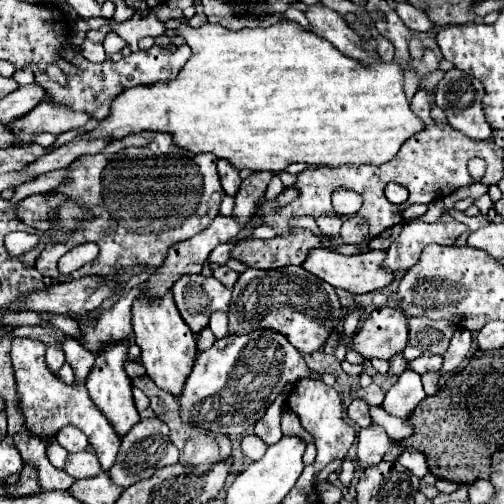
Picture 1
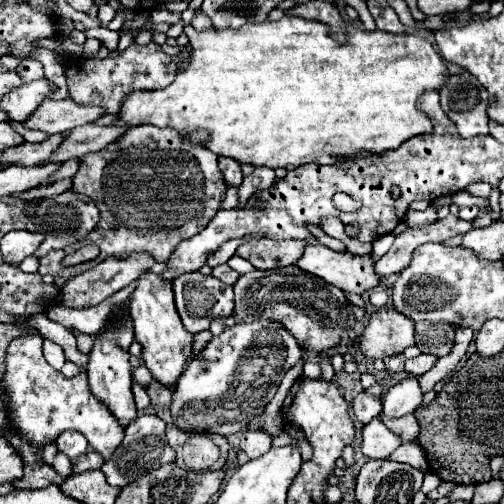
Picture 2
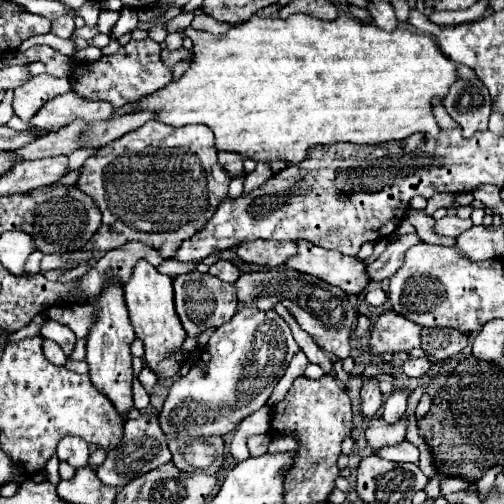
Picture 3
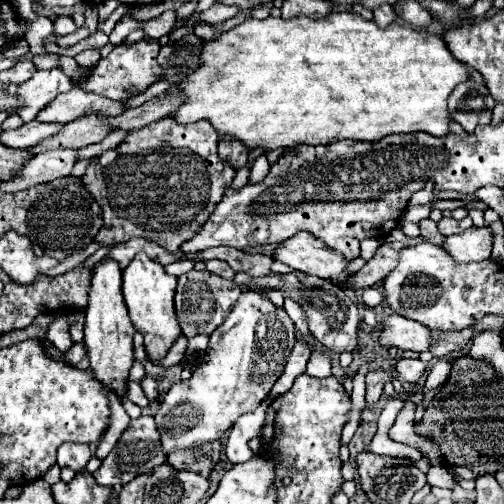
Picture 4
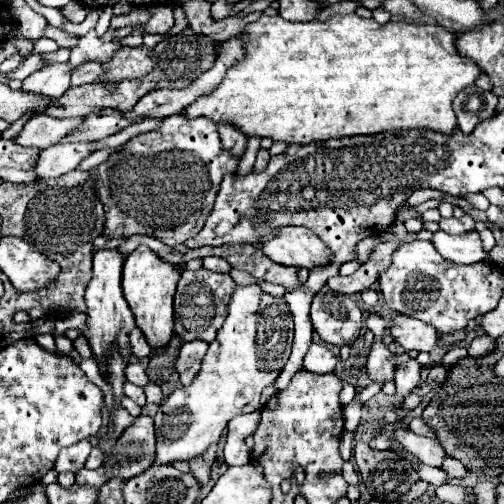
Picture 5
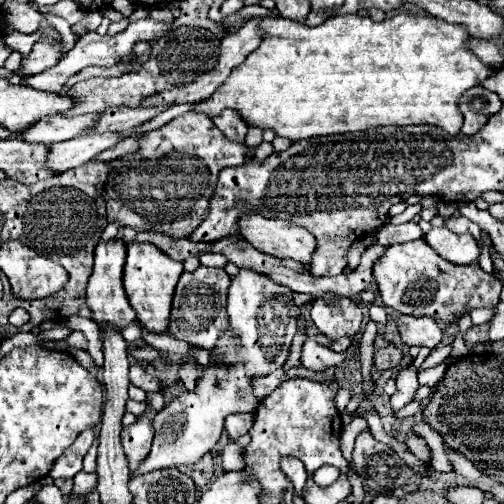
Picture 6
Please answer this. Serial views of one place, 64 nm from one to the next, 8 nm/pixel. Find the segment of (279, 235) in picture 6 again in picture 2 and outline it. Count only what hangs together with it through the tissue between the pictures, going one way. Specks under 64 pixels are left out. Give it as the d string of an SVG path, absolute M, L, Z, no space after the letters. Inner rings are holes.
M306 246L304 256L296 262L304 272L314 274L328 284L362 294L380 284L380 276L374 272L372 256L354 256L350 252L334 252L326 246Z

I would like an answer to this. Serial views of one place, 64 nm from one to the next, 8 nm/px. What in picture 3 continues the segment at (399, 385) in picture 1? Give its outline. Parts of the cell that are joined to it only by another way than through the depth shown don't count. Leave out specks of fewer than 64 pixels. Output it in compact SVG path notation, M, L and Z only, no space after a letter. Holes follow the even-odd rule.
M396 390L396 392L392 392L386 398L386 402L384 402L384 410L382 410L381 416L382 420L389 424L395 423L406 412L408 398L410 398L410 390Z

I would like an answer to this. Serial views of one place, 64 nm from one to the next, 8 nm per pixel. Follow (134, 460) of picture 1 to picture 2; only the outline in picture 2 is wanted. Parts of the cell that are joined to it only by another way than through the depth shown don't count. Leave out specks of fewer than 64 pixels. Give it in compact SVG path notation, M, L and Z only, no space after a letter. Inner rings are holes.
M140 416L126 428L126 436L124 436L122 444L116 448L112 458L108 462L104 462L102 472L106 474L106 480L110 486L124 488L130 482L138 480L140 476L144 476L168 462L174 462L174 460L176 460L176 452L168 446L164 420L160 420L158 416Z

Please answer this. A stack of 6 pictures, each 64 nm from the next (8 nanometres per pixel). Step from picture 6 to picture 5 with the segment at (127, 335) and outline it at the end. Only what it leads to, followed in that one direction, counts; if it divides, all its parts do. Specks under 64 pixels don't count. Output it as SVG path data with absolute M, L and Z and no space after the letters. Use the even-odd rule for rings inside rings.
M134 328L134 330L130 332L130 344L132 344L132 352L134 352L134 356L140 358L140 360L148 358L150 352L152 352L152 348L148 346L144 334L142 334L138 328Z

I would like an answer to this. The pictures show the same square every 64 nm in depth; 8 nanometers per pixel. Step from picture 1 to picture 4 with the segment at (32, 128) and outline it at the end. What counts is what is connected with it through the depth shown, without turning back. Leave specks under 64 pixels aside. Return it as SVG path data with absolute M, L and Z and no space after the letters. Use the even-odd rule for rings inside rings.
M74 86L70 92L56 96L46 108L38 112L40 122L68 124L80 116L90 116L92 112L100 112L102 116L118 116L124 112L124 102L114 102L94 92L84 92L80 86Z

